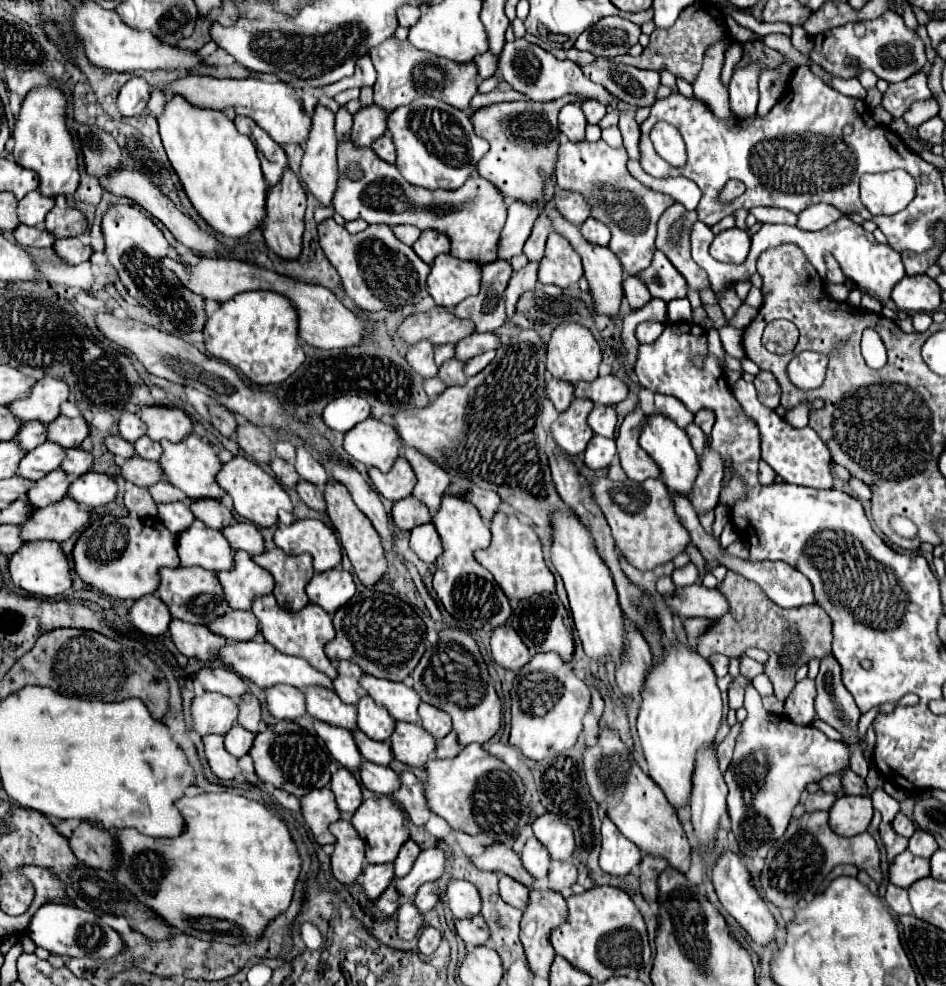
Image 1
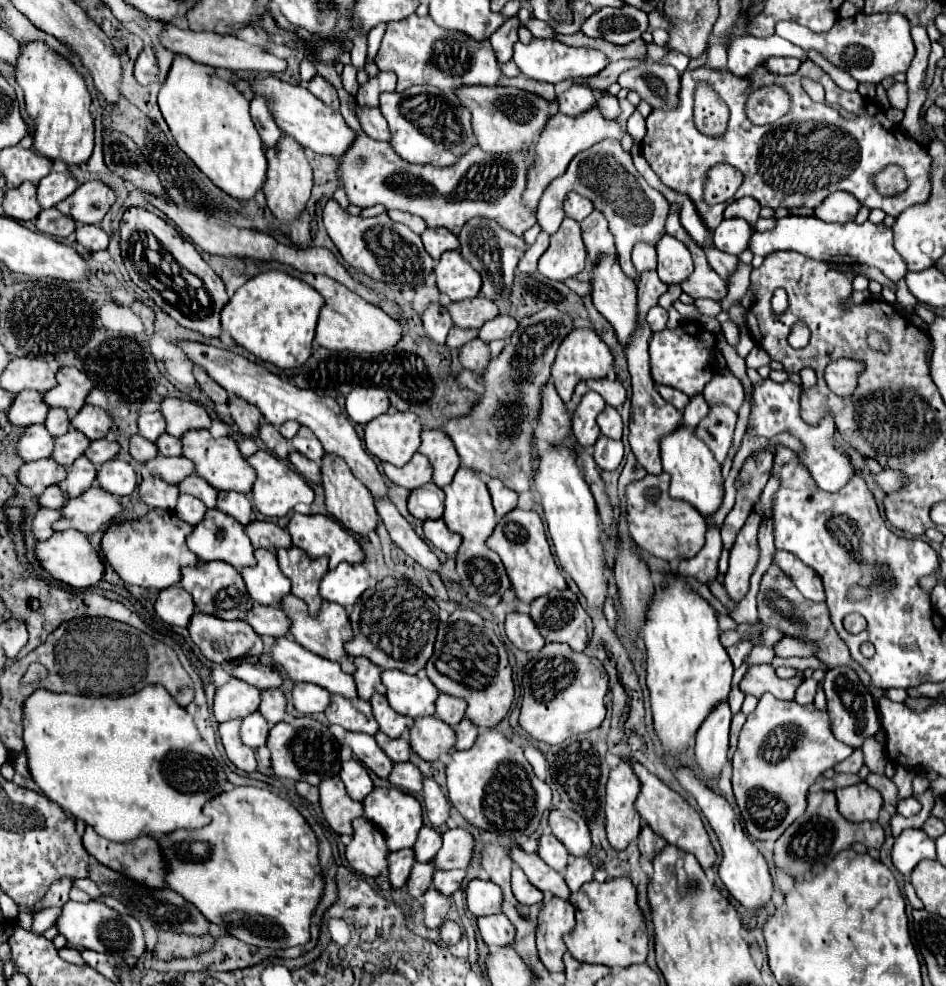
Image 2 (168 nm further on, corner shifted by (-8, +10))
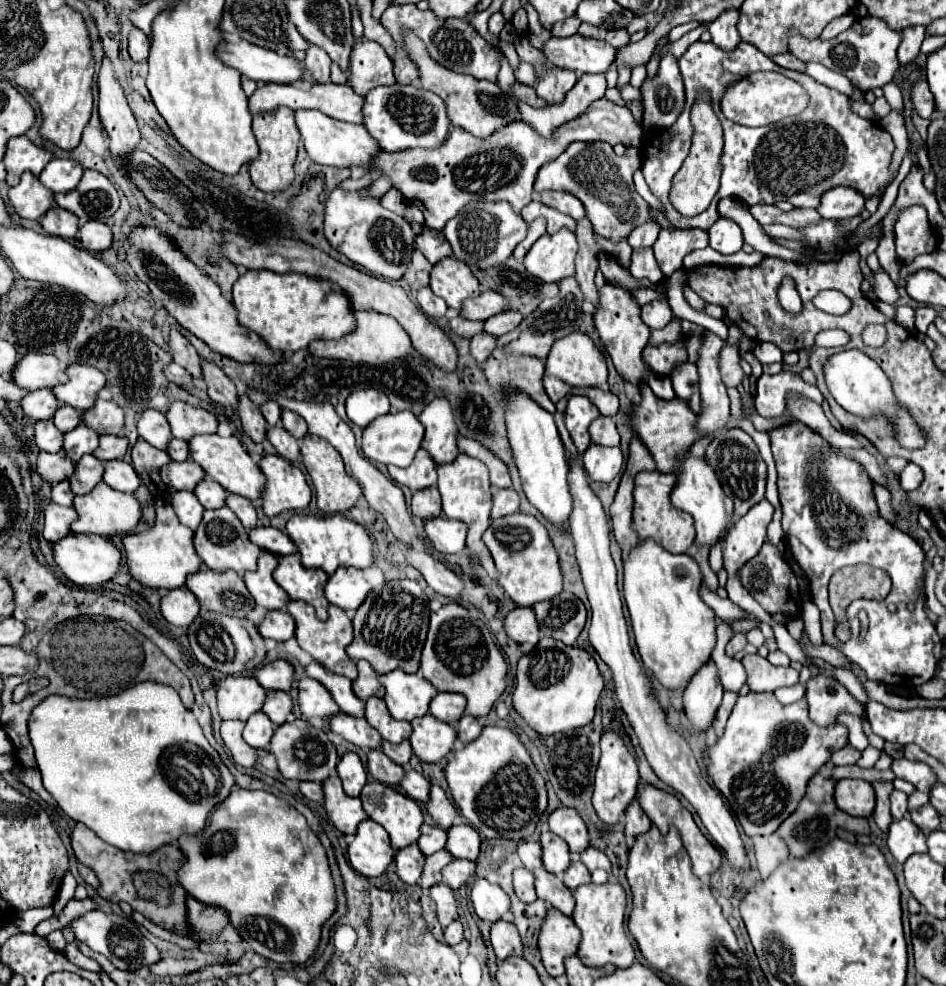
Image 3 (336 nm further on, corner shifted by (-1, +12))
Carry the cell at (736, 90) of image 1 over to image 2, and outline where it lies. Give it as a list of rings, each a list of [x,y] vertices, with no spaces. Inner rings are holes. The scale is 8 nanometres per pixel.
[[[752,35],[730,37],[728,43],[728,69],[738,77],[748,77],[758,65],[766,63],[772,55],[786,55],[796,57],[800,61],[808,61],[804,49],[794,47],[790,41],[774,35],[768,39],[756,39]]]

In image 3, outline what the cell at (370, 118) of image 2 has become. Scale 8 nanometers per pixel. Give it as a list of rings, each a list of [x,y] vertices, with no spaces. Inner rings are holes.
[[[265,83],[257,87],[257,91],[249,97],[249,111],[251,115],[257,115],[261,111],[275,111],[277,107],[291,107],[291,109],[319,109],[325,115],[331,115],[339,121],[347,123],[363,123],[363,97],[359,97],[349,85],[313,85],[313,87],[301,87],[301,85],[283,85],[283,83]]]

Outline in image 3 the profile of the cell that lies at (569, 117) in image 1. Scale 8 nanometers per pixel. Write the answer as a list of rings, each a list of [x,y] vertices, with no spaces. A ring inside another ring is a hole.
[[[549,69],[545,73],[545,77],[537,83],[537,95],[541,99],[545,99],[549,105],[559,105],[563,103],[565,95],[573,89],[573,85],[577,83],[577,75],[573,71],[565,71],[565,69]]]

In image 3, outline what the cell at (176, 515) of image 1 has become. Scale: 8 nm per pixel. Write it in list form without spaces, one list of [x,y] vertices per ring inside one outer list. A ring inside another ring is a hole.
[[[177,491],[173,501],[171,501],[175,515],[179,517],[179,521],[183,525],[187,525],[189,529],[197,529],[197,525],[201,523],[201,515],[203,515],[203,505],[197,501],[197,497],[191,491]]]

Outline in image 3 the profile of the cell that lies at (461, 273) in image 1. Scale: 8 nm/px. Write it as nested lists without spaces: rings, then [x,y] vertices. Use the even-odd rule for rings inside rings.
[[[455,257],[441,259],[433,265],[429,287],[437,297],[445,299],[445,303],[457,311],[467,297],[477,297],[481,293],[479,281],[471,273],[471,269]]]

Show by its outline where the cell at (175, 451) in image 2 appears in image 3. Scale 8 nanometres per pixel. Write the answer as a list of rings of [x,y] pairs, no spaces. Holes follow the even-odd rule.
[[[171,439],[169,441],[169,447],[167,447],[167,453],[171,455],[173,461],[185,461],[189,457],[189,447],[187,447],[187,441],[181,441],[181,439]]]

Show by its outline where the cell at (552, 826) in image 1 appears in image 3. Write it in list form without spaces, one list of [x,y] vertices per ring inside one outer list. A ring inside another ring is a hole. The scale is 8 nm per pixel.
[[[559,807],[547,817],[547,823],[549,823],[551,833],[555,833],[563,841],[567,841],[571,853],[581,853],[589,847],[587,827],[575,809]]]

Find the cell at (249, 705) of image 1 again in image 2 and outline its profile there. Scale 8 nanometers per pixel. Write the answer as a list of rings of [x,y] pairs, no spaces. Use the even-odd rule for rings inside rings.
[[[264,689],[262,691],[262,703],[260,703],[260,709],[258,709],[264,719],[270,723],[270,725],[276,725],[284,719],[284,713],[286,713],[286,697],[280,689]]]

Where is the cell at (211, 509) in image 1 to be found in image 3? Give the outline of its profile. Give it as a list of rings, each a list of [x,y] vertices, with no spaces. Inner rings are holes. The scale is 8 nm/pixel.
[[[229,493],[225,505],[239,517],[239,521],[243,523],[245,529],[253,529],[257,525],[257,513],[255,513],[249,499],[245,499],[241,495],[235,495],[235,493]]]

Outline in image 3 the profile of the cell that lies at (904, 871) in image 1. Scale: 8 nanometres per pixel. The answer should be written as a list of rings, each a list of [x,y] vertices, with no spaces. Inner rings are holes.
[[[907,817],[891,823],[887,847],[897,863],[905,863],[913,853],[927,853],[923,831],[919,831],[919,827]]]

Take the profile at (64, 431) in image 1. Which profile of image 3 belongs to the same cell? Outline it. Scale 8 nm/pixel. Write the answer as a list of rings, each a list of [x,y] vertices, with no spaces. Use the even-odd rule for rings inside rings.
[[[97,399],[95,405],[83,413],[83,425],[91,427],[99,435],[103,433],[119,435],[123,429],[123,411],[113,401]]]

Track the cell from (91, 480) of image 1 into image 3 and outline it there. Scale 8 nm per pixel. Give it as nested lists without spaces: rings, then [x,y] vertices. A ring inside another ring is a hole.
[[[107,461],[103,481],[111,489],[121,491],[121,493],[133,493],[141,483],[141,479],[137,477],[135,469],[127,461]]]

